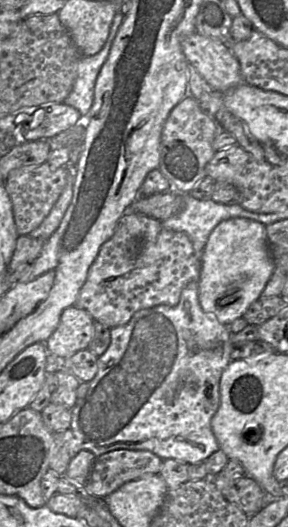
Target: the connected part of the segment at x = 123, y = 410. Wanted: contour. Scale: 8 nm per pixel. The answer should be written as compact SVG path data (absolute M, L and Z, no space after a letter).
M196 281L188 283L181 292L177 305L157 305L151 308L137 311L130 321L122 326L110 328L111 342L108 349L98 358L98 372L89 382L89 389L83 399L71 409L72 419L70 429L74 434L74 451L71 451L71 459L82 450L92 452L95 457L99 457L107 452L117 449L148 450L161 459L175 459L188 464L205 462L213 453L220 449L219 443L213 433L211 421L220 405L220 381L221 376L231 359L231 343L239 341L260 340L257 326L247 324L240 332L232 334L229 326L220 323L215 315L205 312L198 297L198 284Z

